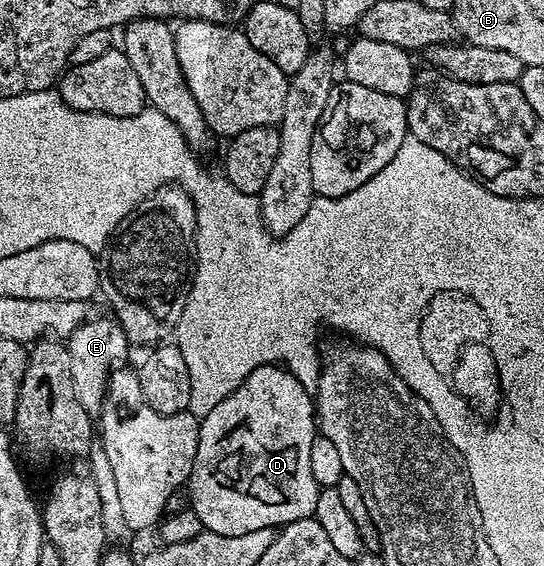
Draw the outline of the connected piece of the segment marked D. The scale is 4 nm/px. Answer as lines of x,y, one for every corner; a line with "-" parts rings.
278,365
253,369
229,397
208,415
202,416
197,441
197,457
189,480
189,507
195,510
202,526
218,535
253,533
253,529
282,528
285,523
314,516
321,488
309,469
309,449
317,434
312,394
291,371

